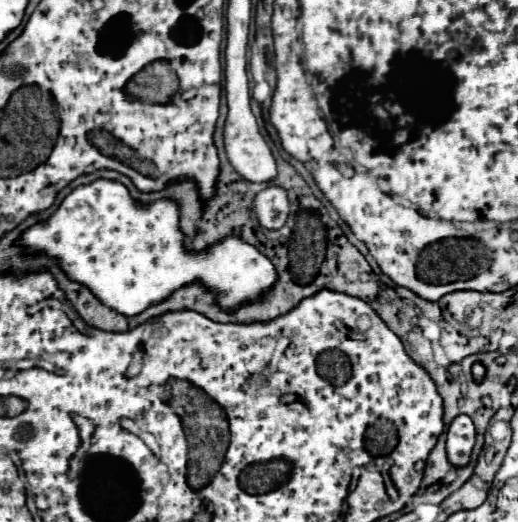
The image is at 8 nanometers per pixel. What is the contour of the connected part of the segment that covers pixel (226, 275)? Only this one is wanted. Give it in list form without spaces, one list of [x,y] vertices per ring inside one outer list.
[[[98,179],[98,181],[90,183],[90,185],[82,185],[82,187],[74,189],[74,191],[60,203],[58,211],[56,211],[46,223],[40,223],[40,225],[34,225],[32,229],[28,229],[28,231],[20,237],[18,243],[24,245],[26,251],[44,251],[44,253],[56,257],[56,259],[60,261],[62,269],[66,271],[66,275],[68,275],[72,281],[78,281],[78,283],[86,285],[98,299],[100,299],[100,293],[102,293],[102,295],[116,295],[116,311],[144,311],[148,305],[160,303],[160,301],[166,299],[174,289],[178,289],[178,287],[182,287],[182,285],[186,285],[186,283],[192,283],[194,279],[202,281],[206,287],[210,287],[210,289],[216,291],[216,295],[218,295],[216,301],[218,301],[218,305],[220,305],[222,309],[236,309],[236,307],[242,305],[244,301],[248,301],[248,299],[252,301],[252,299],[256,299],[258,295],[266,293],[266,291],[276,283],[276,277],[278,277],[278,275],[276,275],[276,269],[274,269],[274,265],[270,263],[270,259],[264,257],[256,247],[244,243],[244,241],[238,239],[238,237],[228,237],[228,239],[224,239],[222,243],[216,243],[214,247],[210,247],[210,249],[204,251],[204,253],[188,253],[188,251],[184,249],[184,245],[182,245],[182,239],[184,239],[184,237],[182,237],[182,231],[178,229],[178,205],[176,205],[174,201],[162,199],[162,201],[156,201],[156,203],[152,203],[152,205],[148,205],[148,207],[140,207],[140,205],[130,197],[130,193],[128,193],[128,189],[126,189],[124,185],[120,185],[120,183],[116,183],[116,181]]]

